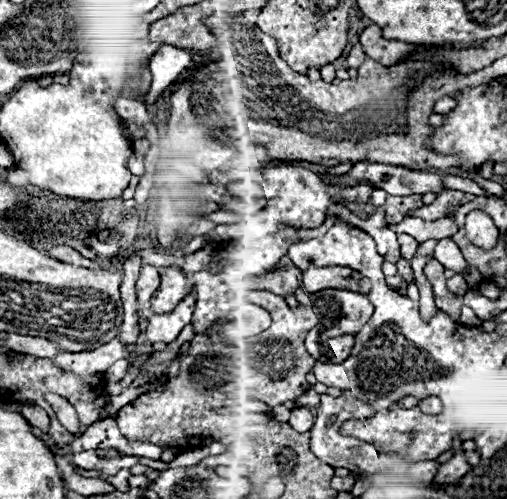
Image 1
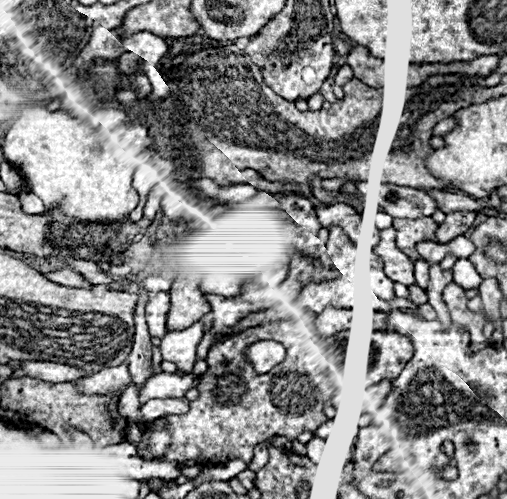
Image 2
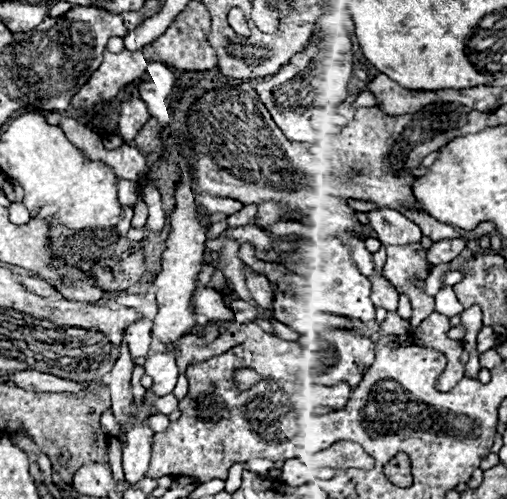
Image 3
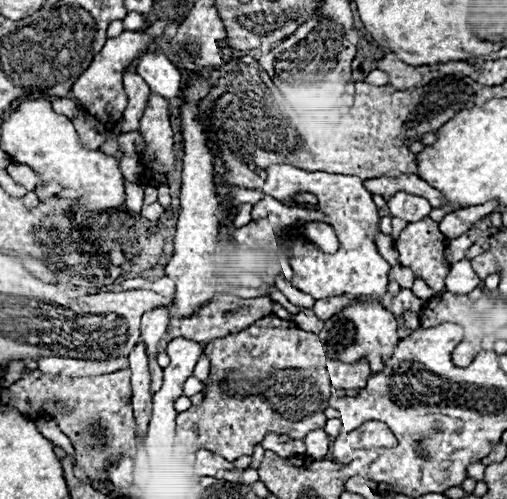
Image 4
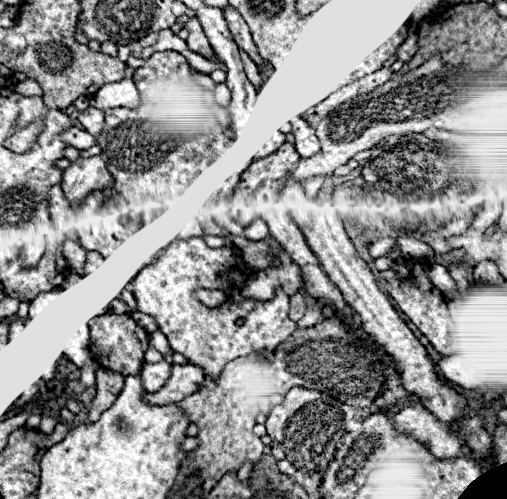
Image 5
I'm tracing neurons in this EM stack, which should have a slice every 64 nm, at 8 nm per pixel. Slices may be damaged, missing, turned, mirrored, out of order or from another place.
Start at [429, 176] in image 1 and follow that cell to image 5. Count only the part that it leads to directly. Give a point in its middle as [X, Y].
[152, 377]

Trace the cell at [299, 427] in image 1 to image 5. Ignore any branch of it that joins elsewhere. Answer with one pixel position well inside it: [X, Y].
[91, 119]

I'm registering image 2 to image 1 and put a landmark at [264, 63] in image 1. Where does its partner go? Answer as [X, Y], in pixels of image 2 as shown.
[254, 89]

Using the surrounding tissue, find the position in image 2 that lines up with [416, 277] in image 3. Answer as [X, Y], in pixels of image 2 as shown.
[431, 250]

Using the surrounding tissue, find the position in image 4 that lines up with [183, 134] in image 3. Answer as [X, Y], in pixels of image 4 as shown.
[199, 130]

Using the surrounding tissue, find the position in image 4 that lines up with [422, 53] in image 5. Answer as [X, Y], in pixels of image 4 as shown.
[9, 361]

